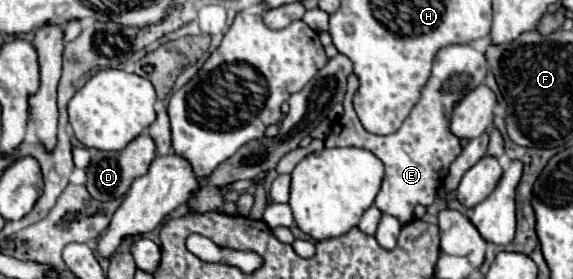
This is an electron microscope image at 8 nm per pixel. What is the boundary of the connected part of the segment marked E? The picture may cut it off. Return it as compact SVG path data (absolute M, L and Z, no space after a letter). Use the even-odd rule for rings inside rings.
M470 44L462 46L446 46L442 48L434 58L434 68L428 84L422 90L420 102L412 108L410 116L404 120L404 124L390 136L374 136L366 138L366 132L360 130L358 116L352 108L352 96L358 90L358 78L352 74L348 78L348 92L344 98L344 114L332 126L330 136L326 138L326 148L334 146L356 146L366 148L372 154L376 154L384 162L384 180L380 186L380 192L374 200L374 204L394 218L398 218L400 224L408 224L414 214L416 204L432 204L436 198L436 190L444 176L448 174L448 166L456 160L456 156L462 152L460 140L448 130L450 114L454 104L482 84L486 76L486 58L482 52L474 50ZM442 170L442 176L440 176Z

